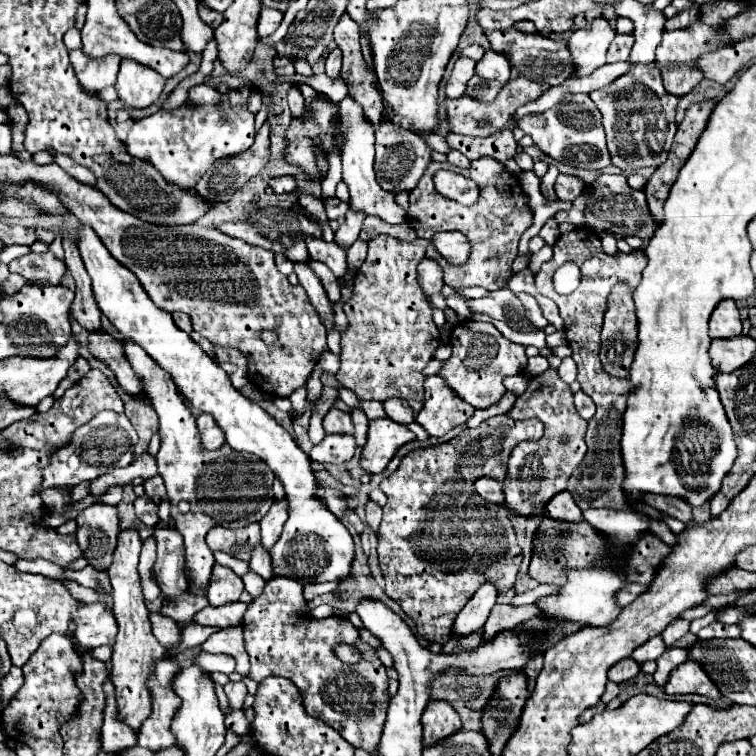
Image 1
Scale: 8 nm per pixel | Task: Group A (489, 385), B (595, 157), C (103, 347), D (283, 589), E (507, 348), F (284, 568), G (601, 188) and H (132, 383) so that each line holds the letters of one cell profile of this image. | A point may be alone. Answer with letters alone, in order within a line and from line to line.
A E
B
C H
D
F
G

